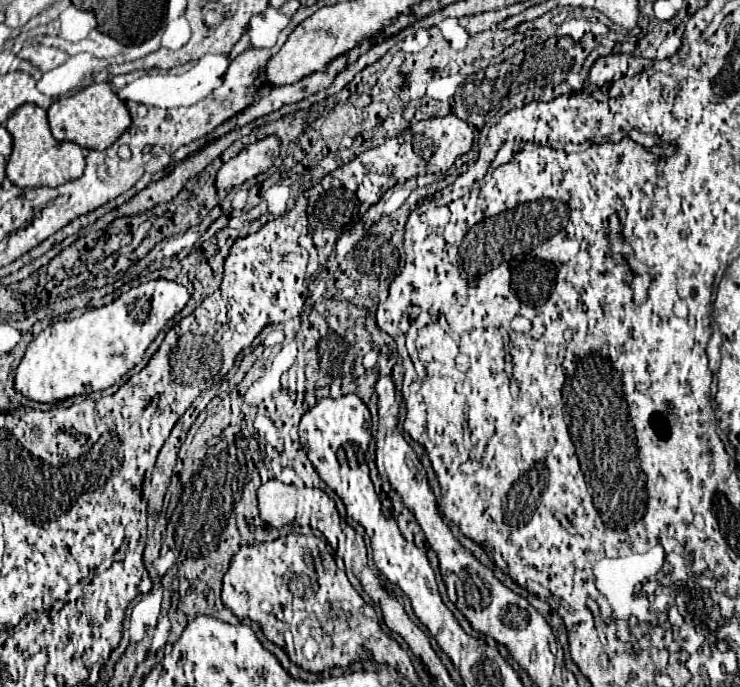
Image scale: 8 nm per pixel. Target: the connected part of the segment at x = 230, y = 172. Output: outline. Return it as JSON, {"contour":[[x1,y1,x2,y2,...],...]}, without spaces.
{"contour":[[270,135,256,143,250,143,244,147,234,159,226,161,220,171,216,173,216,189,232,189,236,185,242,185,244,181,264,173,270,169,270,165,280,155,280,141]]}

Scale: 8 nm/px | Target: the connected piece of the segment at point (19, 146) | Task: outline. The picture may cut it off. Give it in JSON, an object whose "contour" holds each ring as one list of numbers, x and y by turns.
{"contour":[[22,105,18,107,8,123,6,129,14,139,14,151,8,159,6,175,18,187,58,187,72,179,78,179,84,173,86,161,82,155,82,147,70,141,56,141,48,127,46,111,38,105]]}

